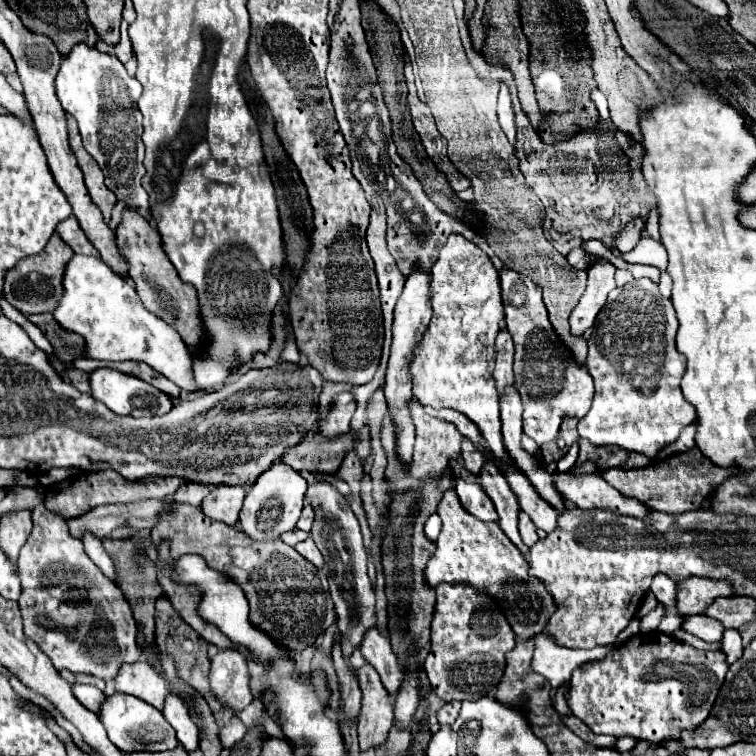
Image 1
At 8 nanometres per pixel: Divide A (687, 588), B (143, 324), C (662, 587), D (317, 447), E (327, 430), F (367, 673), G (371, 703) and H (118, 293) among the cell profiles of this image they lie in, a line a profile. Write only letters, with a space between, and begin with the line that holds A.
A
B H
C
D
E
F G

